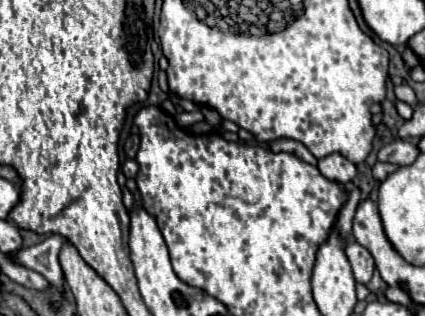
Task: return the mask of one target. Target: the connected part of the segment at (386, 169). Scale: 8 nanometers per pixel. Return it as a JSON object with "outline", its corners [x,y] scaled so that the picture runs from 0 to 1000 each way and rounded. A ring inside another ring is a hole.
{"outline":[[[882,516],[882,528],[878,528],[878,560],[887,566],[887,573],[901,573],[915,547],[925,547],[934,528],[925,522],[925,516]]]}

